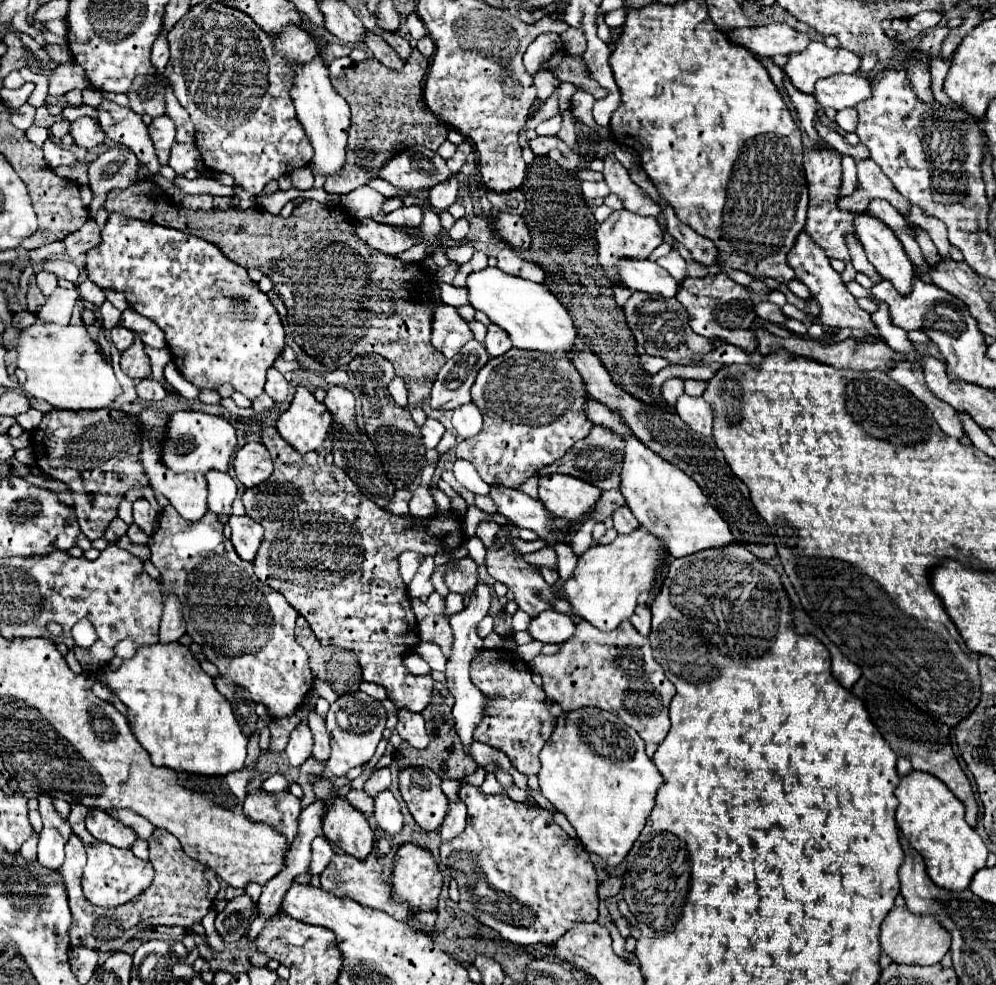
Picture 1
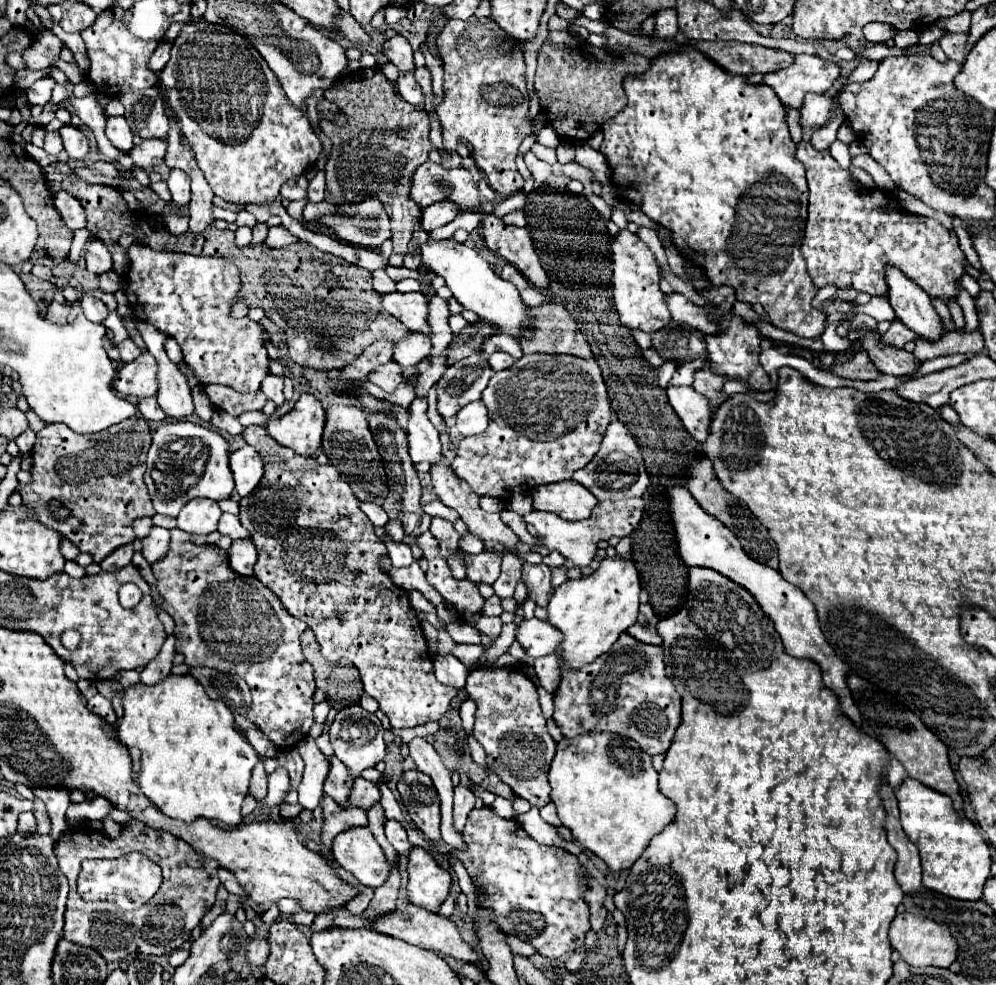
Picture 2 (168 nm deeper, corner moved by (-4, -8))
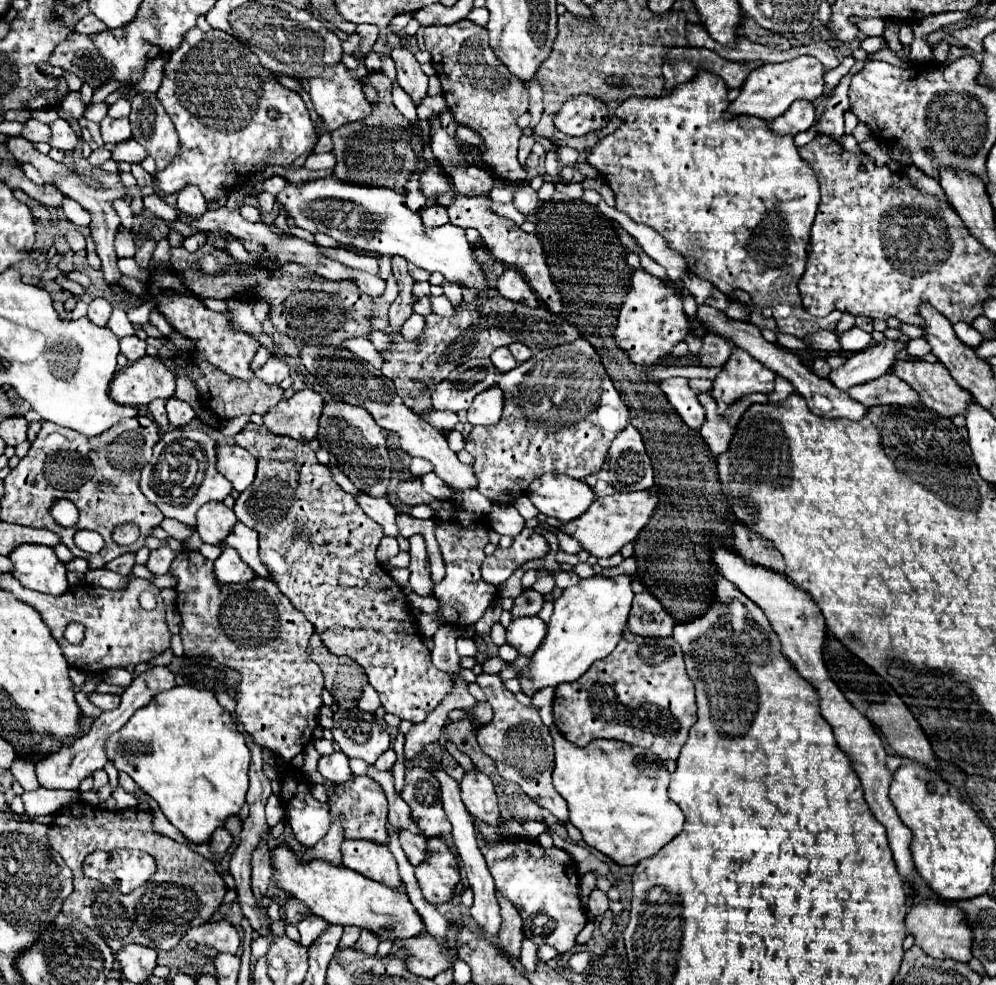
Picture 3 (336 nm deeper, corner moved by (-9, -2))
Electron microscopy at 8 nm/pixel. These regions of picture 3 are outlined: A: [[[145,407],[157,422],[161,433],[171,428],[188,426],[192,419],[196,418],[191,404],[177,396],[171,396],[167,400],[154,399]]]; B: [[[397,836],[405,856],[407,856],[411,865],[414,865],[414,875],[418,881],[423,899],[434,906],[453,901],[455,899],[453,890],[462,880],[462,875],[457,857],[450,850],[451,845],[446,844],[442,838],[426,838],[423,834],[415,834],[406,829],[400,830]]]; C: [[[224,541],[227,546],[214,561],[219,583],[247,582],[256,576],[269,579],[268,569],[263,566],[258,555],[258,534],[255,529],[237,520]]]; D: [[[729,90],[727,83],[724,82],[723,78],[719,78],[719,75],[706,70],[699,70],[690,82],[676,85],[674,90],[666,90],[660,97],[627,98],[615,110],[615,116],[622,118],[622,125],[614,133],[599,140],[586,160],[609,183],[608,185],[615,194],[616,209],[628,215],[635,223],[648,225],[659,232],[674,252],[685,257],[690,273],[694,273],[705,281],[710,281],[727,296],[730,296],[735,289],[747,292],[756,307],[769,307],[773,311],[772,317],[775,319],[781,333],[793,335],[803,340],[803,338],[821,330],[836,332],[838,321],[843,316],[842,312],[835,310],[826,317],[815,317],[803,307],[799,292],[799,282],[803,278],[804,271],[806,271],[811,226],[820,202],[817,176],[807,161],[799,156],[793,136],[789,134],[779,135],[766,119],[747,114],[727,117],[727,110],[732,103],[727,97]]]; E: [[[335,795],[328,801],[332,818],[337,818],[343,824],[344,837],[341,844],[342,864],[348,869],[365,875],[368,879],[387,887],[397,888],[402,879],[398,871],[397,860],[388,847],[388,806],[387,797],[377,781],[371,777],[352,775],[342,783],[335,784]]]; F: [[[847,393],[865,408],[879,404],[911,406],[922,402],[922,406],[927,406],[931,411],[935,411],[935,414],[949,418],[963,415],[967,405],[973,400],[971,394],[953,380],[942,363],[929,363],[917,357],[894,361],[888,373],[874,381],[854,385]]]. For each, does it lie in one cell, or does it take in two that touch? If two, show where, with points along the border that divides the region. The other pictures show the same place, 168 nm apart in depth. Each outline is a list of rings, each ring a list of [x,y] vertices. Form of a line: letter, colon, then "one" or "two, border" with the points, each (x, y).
A: two, border (165, 400), (165, 412), (171, 427)
B: two, border (427, 838), (424, 856), (414, 866)
C: two, border (227, 546), (232, 546), (256, 575)
D: one
E: two, border (346, 838), (367, 838), (387, 844)
F: two, border (889, 370), (910, 385), (918, 393), (921, 401)

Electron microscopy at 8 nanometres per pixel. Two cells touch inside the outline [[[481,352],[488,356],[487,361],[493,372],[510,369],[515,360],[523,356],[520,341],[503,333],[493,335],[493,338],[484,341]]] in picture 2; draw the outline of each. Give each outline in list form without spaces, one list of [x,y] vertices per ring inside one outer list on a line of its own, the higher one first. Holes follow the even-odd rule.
[[[503,333],[493,335],[493,338],[489,338],[489,340],[484,341],[484,344],[481,345],[481,352],[484,353],[484,355],[490,356],[490,354],[495,351],[506,352],[515,360],[523,356],[520,341]]]
[[[495,351],[488,356],[487,361],[493,372],[497,372],[503,371],[504,369],[510,369],[510,366],[513,365],[515,359],[510,357],[506,352]]]

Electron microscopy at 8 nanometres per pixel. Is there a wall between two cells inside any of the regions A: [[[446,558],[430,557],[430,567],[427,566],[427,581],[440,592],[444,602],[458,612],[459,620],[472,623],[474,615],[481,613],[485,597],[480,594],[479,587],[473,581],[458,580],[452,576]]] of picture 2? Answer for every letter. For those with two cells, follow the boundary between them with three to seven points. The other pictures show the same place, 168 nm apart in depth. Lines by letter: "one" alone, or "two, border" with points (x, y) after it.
A: one

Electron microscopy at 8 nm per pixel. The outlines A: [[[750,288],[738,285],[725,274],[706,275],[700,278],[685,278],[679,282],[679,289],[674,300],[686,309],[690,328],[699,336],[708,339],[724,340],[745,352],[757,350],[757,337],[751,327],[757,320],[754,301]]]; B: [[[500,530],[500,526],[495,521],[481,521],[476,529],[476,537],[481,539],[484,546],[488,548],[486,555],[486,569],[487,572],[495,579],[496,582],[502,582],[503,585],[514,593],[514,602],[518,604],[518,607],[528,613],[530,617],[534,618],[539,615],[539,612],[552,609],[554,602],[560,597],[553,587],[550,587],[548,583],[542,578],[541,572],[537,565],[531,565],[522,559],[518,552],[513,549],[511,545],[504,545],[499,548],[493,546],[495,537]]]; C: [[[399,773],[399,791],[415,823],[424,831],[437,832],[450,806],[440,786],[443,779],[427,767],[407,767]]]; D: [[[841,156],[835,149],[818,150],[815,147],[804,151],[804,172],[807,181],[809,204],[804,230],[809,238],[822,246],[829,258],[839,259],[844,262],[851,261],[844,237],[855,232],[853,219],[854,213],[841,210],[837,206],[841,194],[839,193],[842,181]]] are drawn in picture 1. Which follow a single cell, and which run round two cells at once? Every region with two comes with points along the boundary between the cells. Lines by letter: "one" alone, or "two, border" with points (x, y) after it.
A: one
B: one
C: one
D: one

